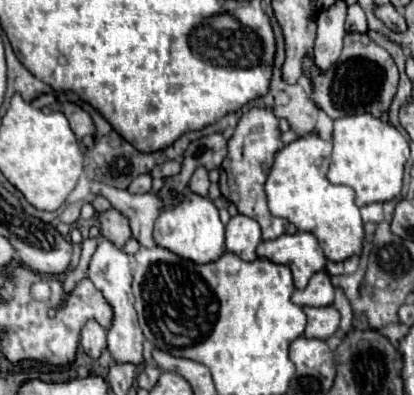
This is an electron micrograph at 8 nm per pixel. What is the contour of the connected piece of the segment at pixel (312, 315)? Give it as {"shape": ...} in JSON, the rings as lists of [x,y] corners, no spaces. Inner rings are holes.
{"shape":[[[304,307],[304,313],[308,317],[308,325],[304,331],[306,337],[328,339],[336,333],[340,323],[340,313],[336,311],[336,307]]]}

